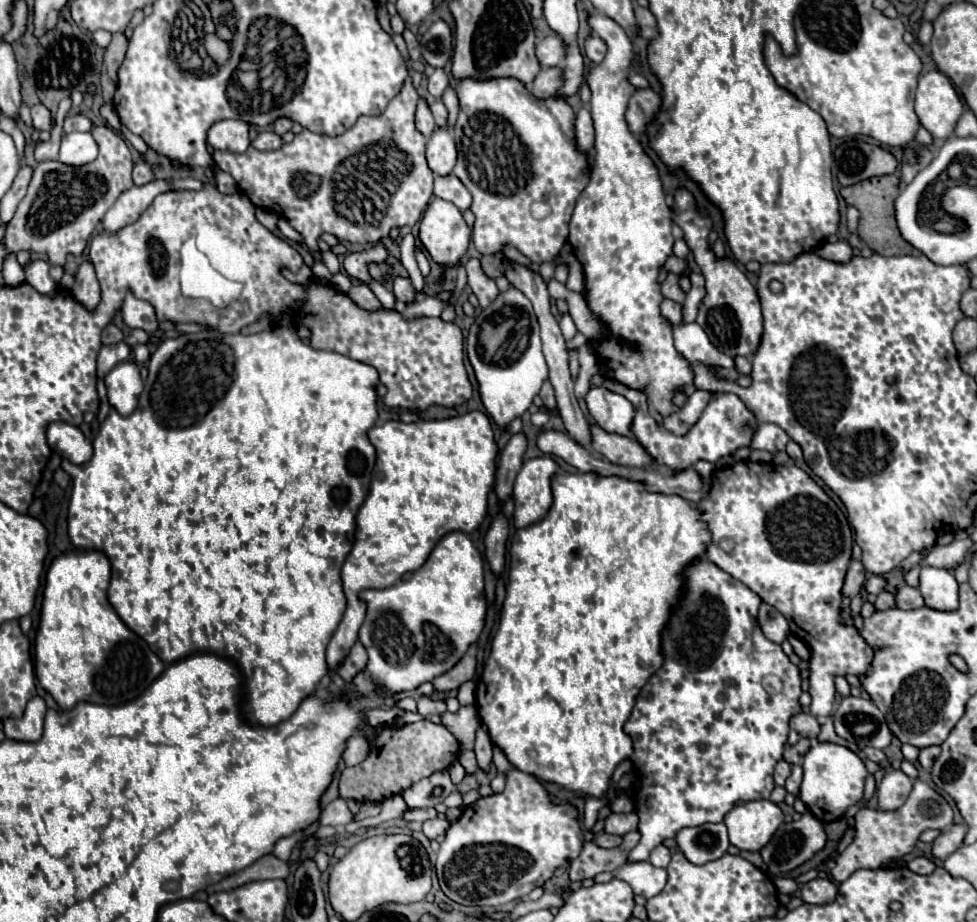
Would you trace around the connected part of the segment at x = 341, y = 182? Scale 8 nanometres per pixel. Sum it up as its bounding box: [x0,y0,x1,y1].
[214,79,434,251]

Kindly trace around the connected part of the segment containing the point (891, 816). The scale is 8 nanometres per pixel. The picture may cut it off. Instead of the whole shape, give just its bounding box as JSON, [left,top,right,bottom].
[832,779,952,883]

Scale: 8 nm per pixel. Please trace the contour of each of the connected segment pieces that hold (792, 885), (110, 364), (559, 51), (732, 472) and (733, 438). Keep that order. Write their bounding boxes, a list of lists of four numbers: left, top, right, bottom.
[[774,876,798,895],[98,341,130,379],[536,35,566,67],[696,461,876,717],[630,393,758,473]]

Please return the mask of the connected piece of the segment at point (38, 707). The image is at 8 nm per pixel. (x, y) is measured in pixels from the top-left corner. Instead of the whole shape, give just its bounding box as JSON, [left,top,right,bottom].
[4,697,48,743]

